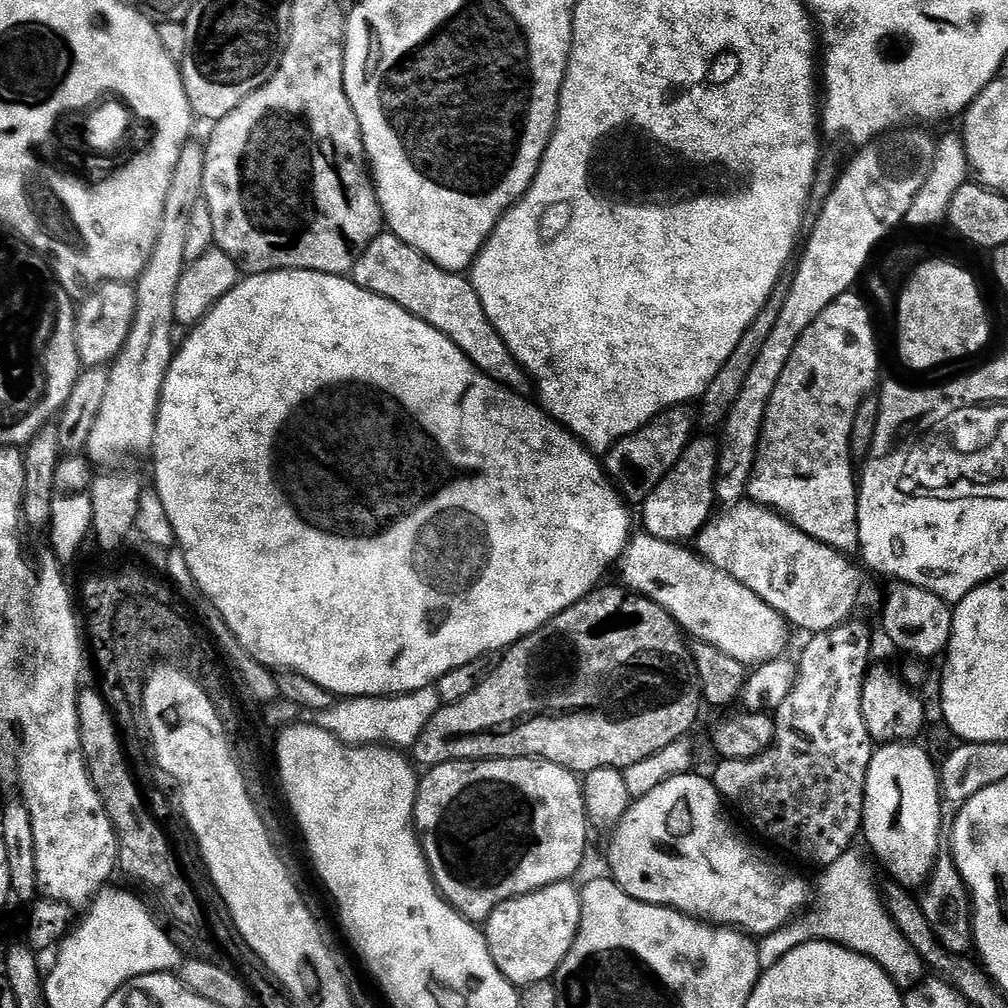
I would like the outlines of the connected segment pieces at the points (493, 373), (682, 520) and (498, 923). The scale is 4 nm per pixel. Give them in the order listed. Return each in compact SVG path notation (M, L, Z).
M391 230L381 231L380 235L369 240L368 247L355 257L355 264L356 283L369 288L371 292L377 292L379 296L390 298L409 312L415 312L427 324L449 336L468 355L468 359L474 362L474 366L482 369L491 380L497 380L513 390L519 389L519 384L526 380L512 351L490 318L486 318L486 310L467 275L447 272Z
M693 439L685 448L680 461L674 465L658 482L658 486L642 501L644 508L640 512L640 520L644 523L643 531L656 540L671 542L671 540L688 540L699 533L700 529L708 523L714 500L714 473L716 470L716 457L718 444L715 439Z
M572 882L551 884L537 892L515 896L502 902L489 915L486 923L488 946L500 972L517 986L526 988L543 980L551 981L555 972L564 966L564 959L574 946L574 938L580 929L580 888Z

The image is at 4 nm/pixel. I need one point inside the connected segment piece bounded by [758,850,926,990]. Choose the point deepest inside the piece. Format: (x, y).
(849, 912)

